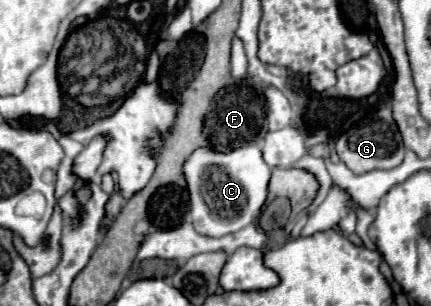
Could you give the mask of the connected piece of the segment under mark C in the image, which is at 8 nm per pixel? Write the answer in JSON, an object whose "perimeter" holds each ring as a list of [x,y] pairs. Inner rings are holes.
{"perimeter":[[[246,144],[228,152],[212,146],[196,148],[182,166],[188,194],[192,224],[202,236],[226,236],[254,222],[268,196],[272,168],[264,162],[258,144]]]}

